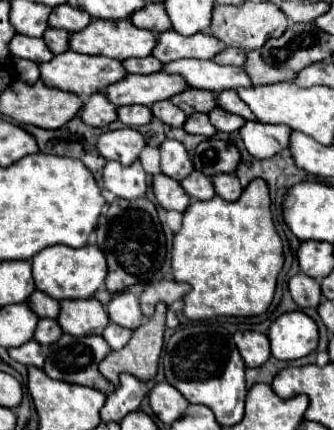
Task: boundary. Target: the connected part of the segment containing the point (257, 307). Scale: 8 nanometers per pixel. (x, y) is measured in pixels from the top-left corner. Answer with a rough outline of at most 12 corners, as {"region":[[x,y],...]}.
{"region":[[269,189],[195,201],[173,239],[189,319],[273,301],[283,243]]}

